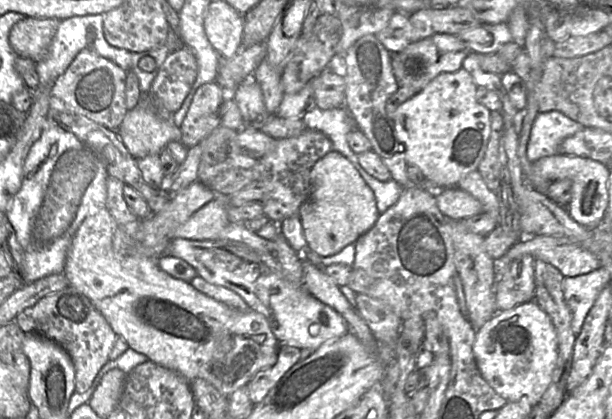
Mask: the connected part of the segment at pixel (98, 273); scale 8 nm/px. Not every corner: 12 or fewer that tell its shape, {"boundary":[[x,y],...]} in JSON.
{"boundary":[[105,206],[63,269],[117,337],[229,397],[274,365],[264,315],[140,254]]}

